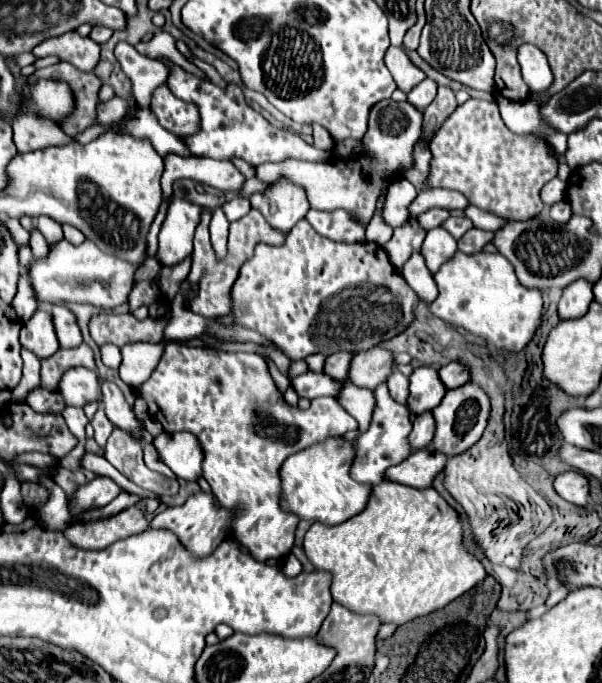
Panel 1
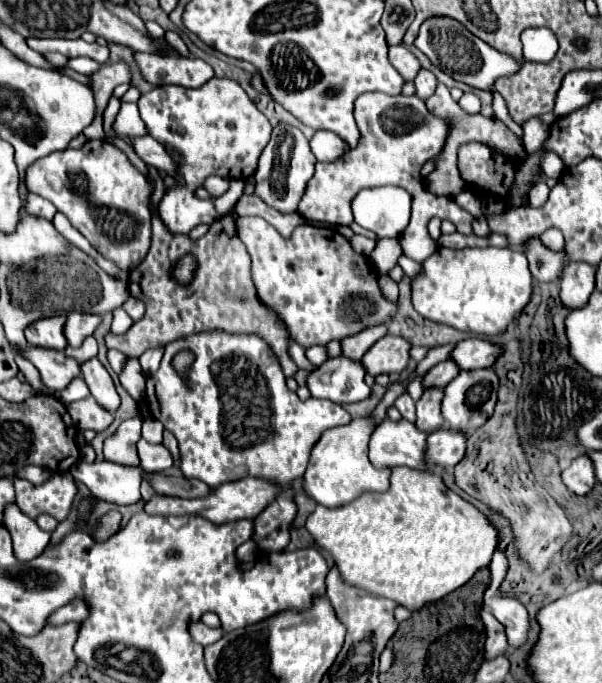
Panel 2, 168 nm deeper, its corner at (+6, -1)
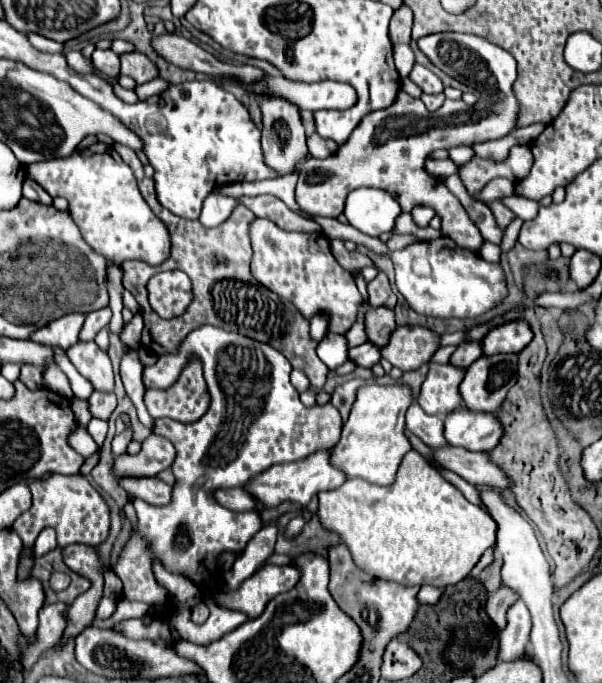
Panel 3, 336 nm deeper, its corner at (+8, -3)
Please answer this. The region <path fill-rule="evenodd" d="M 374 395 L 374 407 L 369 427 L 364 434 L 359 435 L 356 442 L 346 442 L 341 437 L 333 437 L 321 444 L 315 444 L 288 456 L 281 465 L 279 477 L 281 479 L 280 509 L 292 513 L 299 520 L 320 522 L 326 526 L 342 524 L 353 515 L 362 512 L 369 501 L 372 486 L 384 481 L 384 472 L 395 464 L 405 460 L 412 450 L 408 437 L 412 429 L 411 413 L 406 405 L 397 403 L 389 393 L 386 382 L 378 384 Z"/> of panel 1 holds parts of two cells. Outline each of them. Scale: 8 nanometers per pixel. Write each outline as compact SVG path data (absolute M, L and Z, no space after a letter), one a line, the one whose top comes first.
M386 382L378 384L374 395L374 407L369 427L355 442L356 455L350 467L350 476L359 484L378 485L384 481L384 472L405 460L412 450L408 437L412 429L411 413L406 405L397 403L389 393Z
M333 437L288 456L279 472L280 509L292 513L299 520L320 522L326 526L342 524L362 512L369 501L372 487L369 484L359 484L350 476L355 455L355 442Z

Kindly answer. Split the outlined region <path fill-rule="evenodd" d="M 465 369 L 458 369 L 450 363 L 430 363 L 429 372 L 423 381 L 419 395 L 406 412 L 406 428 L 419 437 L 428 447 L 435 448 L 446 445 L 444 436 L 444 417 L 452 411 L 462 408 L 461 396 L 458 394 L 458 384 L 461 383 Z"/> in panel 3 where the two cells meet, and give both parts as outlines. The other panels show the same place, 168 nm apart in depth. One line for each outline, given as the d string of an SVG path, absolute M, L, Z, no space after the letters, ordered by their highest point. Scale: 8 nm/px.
M430 363L429 372L415 401L427 415L446 417L452 411L462 408L458 384L464 373L465 369L458 369L450 363Z
M416 401L407 409L406 428L428 447L435 448L446 445L444 417L427 415Z

